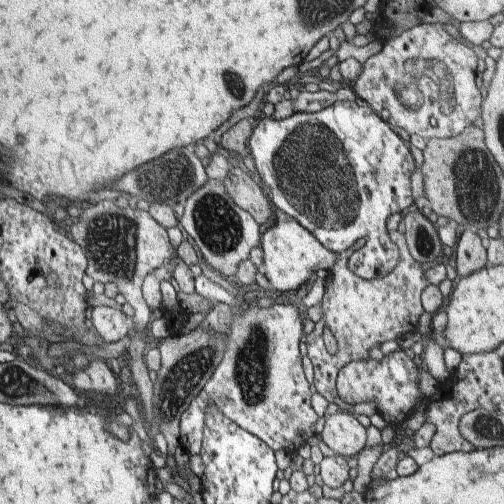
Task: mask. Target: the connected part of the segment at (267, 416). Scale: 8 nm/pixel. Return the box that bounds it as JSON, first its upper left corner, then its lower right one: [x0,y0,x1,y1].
[180,305,318,455]

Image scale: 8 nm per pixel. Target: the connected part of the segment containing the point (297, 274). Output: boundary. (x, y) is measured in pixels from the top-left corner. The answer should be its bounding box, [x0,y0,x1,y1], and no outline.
[260,212,336,294]

